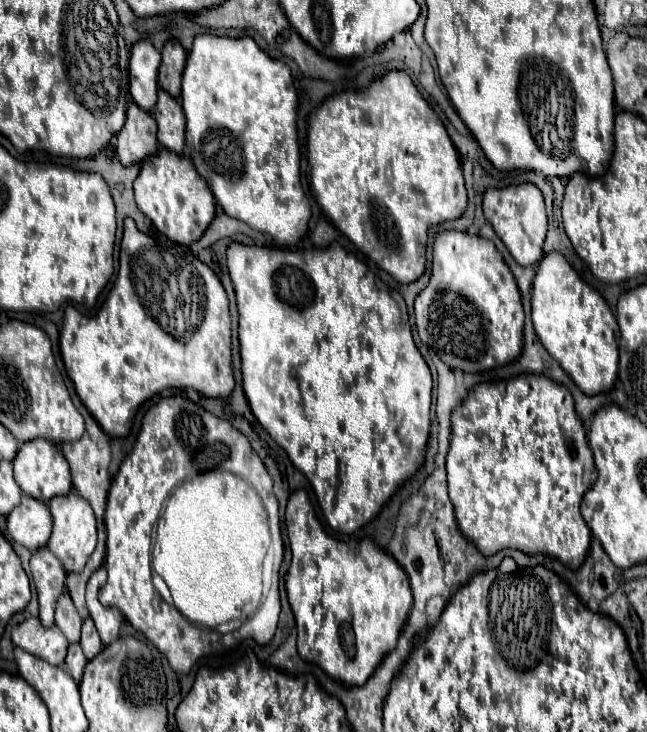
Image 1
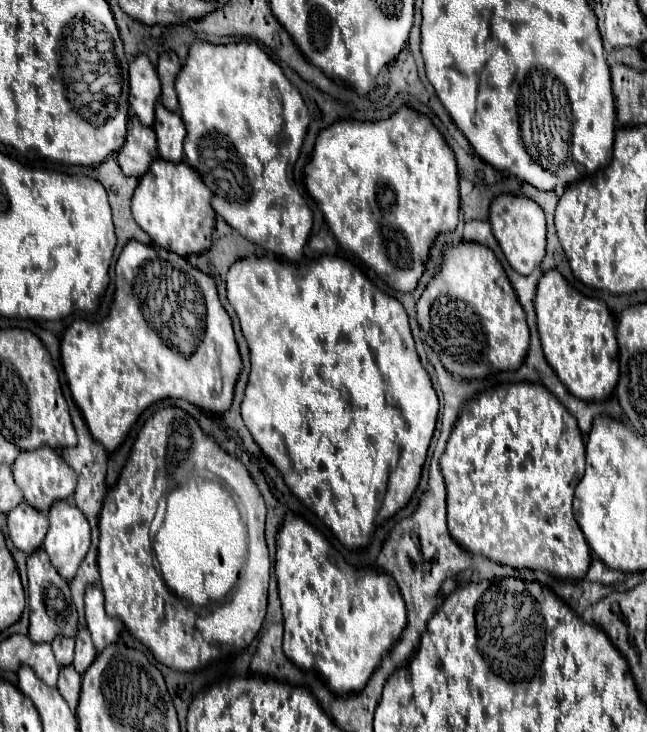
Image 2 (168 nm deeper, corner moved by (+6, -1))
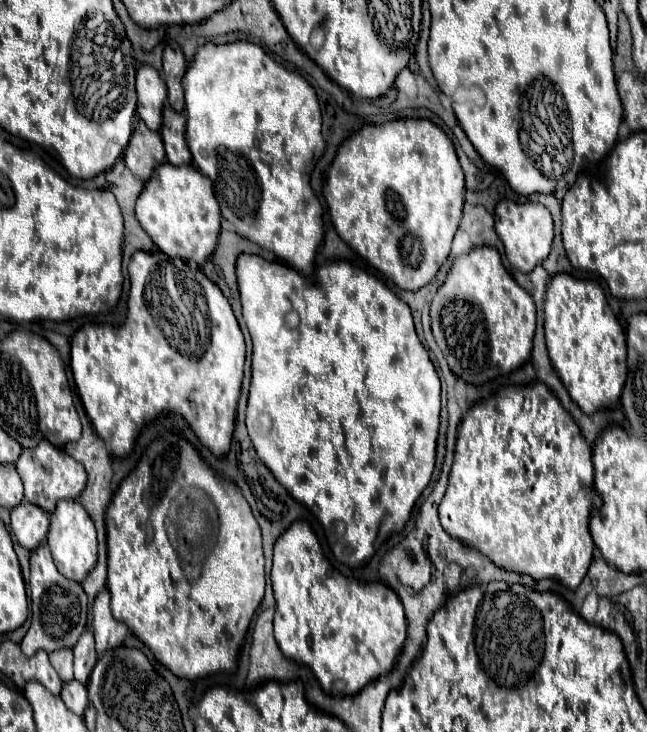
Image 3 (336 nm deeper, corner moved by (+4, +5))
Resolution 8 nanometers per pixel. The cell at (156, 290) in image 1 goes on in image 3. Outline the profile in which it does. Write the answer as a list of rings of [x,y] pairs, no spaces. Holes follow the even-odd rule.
[[[160,251],[134,253],[128,273],[130,293],[124,323],[120,327],[86,324],[72,337],[70,367],[94,431],[106,441],[116,457],[126,457],[134,447],[142,425],[162,411],[170,411],[186,417],[200,443],[216,457],[222,457],[230,449],[246,359],[244,335],[228,299],[200,269],[192,271],[184,259],[168,257]]]

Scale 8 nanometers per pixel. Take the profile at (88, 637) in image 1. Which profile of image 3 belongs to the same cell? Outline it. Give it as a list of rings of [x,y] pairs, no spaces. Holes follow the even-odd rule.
[[[84,631],[78,643],[74,645],[74,679],[80,683],[86,683],[92,667],[96,665],[96,649],[94,649],[94,635],[90,631]]]

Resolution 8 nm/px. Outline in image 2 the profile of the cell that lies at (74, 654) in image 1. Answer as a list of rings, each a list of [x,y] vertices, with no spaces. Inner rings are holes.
[[[74,667],[60,669],[58,691],[64,697],[64,701],[70,705],[72,711],[76,711],[76,705],[80,701],[80,685],[82,685],[82,677],[74,671]]]

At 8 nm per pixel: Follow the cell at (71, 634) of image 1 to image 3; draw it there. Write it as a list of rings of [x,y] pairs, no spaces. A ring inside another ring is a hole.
[[[58,649],[58,653],[50,653],[50,663],[64,683],[72,679],[72,649]]]

